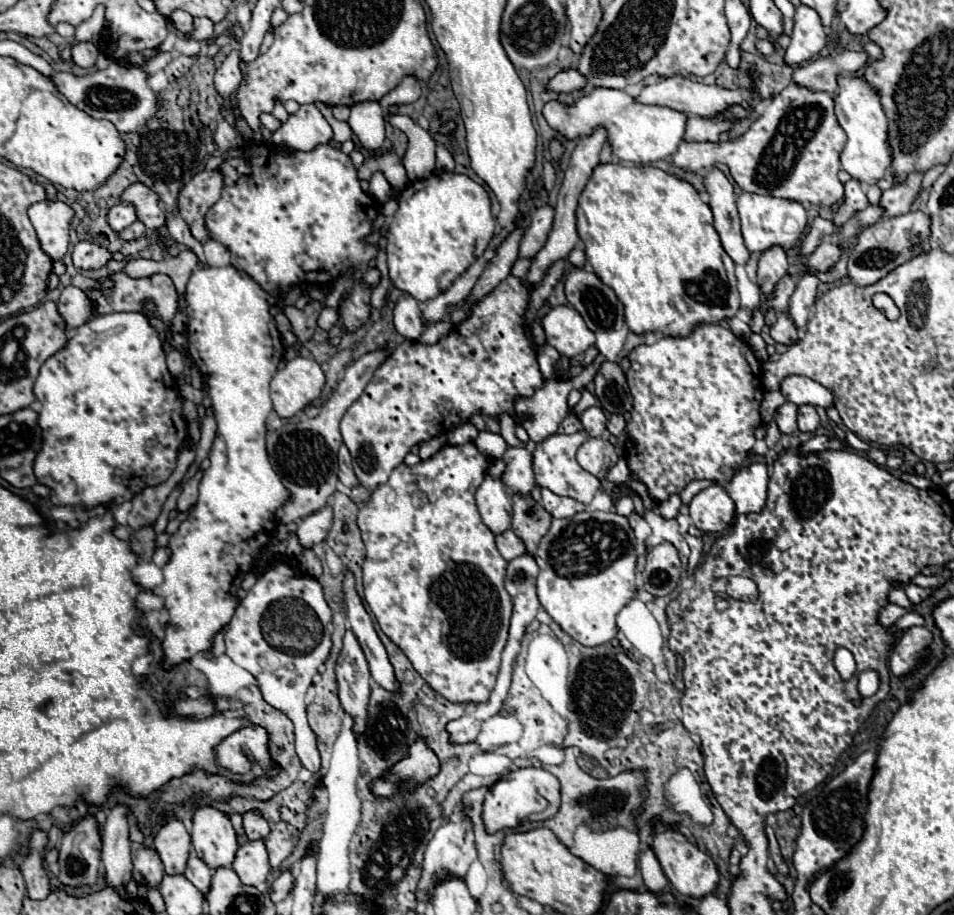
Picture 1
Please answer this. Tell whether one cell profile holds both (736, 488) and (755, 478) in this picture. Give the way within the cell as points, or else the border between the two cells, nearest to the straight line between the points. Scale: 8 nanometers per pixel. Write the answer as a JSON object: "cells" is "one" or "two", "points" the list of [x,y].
{"cells":"one","points":[[745,478]]}

